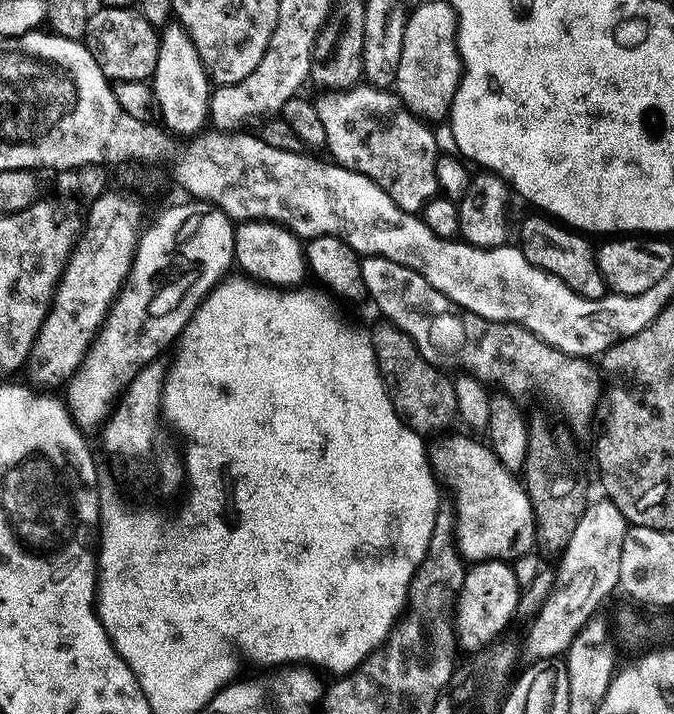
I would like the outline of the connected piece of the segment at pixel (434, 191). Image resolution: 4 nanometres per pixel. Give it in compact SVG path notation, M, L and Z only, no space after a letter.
M361 82L342 92L320 94L314 103L326 129L326 152L335 163L382 186L404 212L419 213L438 195L433 129L400 101L395 91Z

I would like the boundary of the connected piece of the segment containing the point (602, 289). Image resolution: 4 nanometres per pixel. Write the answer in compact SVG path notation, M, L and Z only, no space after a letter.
M532 214L520 224L520 240L518 246L526 258L534 266L554 274L577 292L582 298L602 298L606 295L606 285L596 268L596 254L593 245L588 245L581 233L549 218L544 214Z

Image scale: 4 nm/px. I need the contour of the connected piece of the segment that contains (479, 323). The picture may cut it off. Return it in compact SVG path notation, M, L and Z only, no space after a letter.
M366 256L361 259L362 282L367 299L376 303L378 311L384 315L383 319L402 330L418 346L421 354L431 364L443 366L445 369L463 369L469 376L477 376L483 384L495 386L497 384L501 393L513 398L521 398L527 392L537 392L545 396L554 407L568 419L572 428L584 428L592 420L596 407L602 404L602 376L597 365L591 359L582 356L567 356L558 351L554 346L542 342L530 330L517 324L503 324L482 318L473 312L460 308L446 294L434 290L426 278L406 266L398 266L398 262L390 262L390 258L381 256Z

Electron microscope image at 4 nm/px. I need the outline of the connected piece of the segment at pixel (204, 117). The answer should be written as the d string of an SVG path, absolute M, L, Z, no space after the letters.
M172 22L160 32L158 62L152 75L152 99L155 111L164 120L176 120L176 132L183 138L191 138L209 123L208 98L210 81L199 58L199 52L190 34L177 22Z

